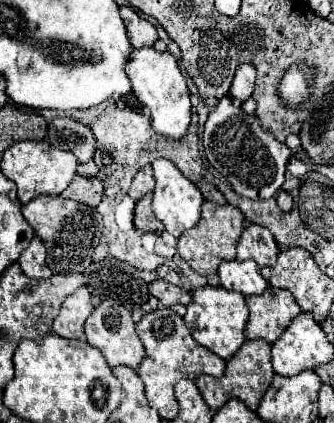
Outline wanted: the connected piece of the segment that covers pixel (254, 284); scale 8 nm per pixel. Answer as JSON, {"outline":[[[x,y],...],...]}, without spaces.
{"outline":[[[254,259],[222,261],[218,267],[218,275],[220,275],[222,287],[226,287],[230,291],[238,291],[246,297],[248,295],[260,295],[268,287],[268,283],[260,275],[260,267],[254,263]]]}

